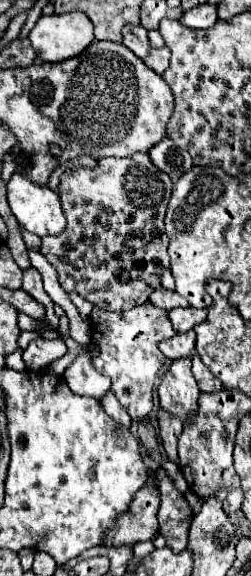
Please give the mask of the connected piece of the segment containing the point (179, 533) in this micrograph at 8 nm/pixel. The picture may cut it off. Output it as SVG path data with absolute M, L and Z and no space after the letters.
M158 467L155 475L160 484L160 510L158 510L160 534L166 538L166 546L178 554L186 548L188 528L194 514L186 498L174 486L174 480L162 467Z

